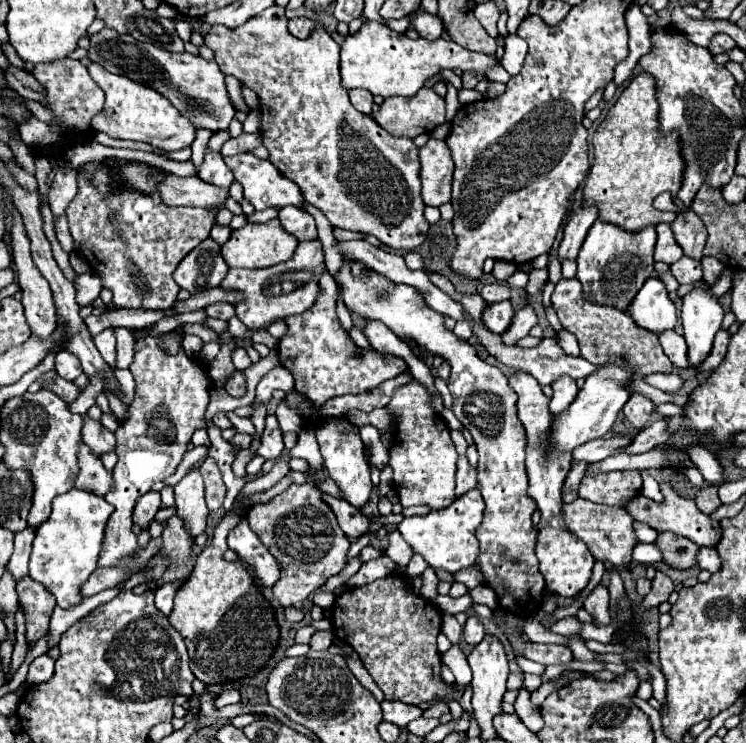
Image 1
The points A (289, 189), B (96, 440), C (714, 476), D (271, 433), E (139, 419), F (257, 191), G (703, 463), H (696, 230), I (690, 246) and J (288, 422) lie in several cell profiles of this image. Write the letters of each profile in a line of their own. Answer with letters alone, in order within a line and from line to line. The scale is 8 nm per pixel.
A F
B
C G
D
E
H I
J

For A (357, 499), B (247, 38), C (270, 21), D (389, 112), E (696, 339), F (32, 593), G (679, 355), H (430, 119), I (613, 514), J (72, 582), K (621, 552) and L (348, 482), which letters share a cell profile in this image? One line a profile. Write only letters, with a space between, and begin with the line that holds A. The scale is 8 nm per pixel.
A L
B C
D H
E
F
G
I K
J

